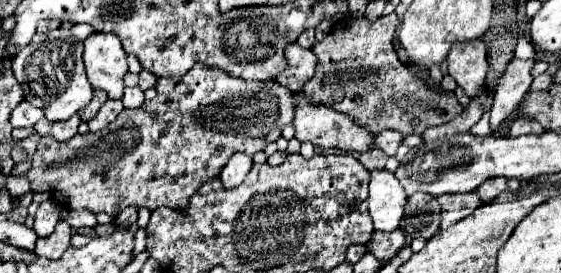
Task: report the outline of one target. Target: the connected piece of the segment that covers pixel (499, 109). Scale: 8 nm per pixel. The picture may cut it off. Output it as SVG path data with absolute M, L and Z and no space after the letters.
M513 59L509 63L505 75L501 77L501 81L497 85L493 107L491 107L489 123L491 123L493 131L511 115L511 111L515 111L519 107L525 93L529 91L529 85L533 81L531 67L533 67L533 61Z

